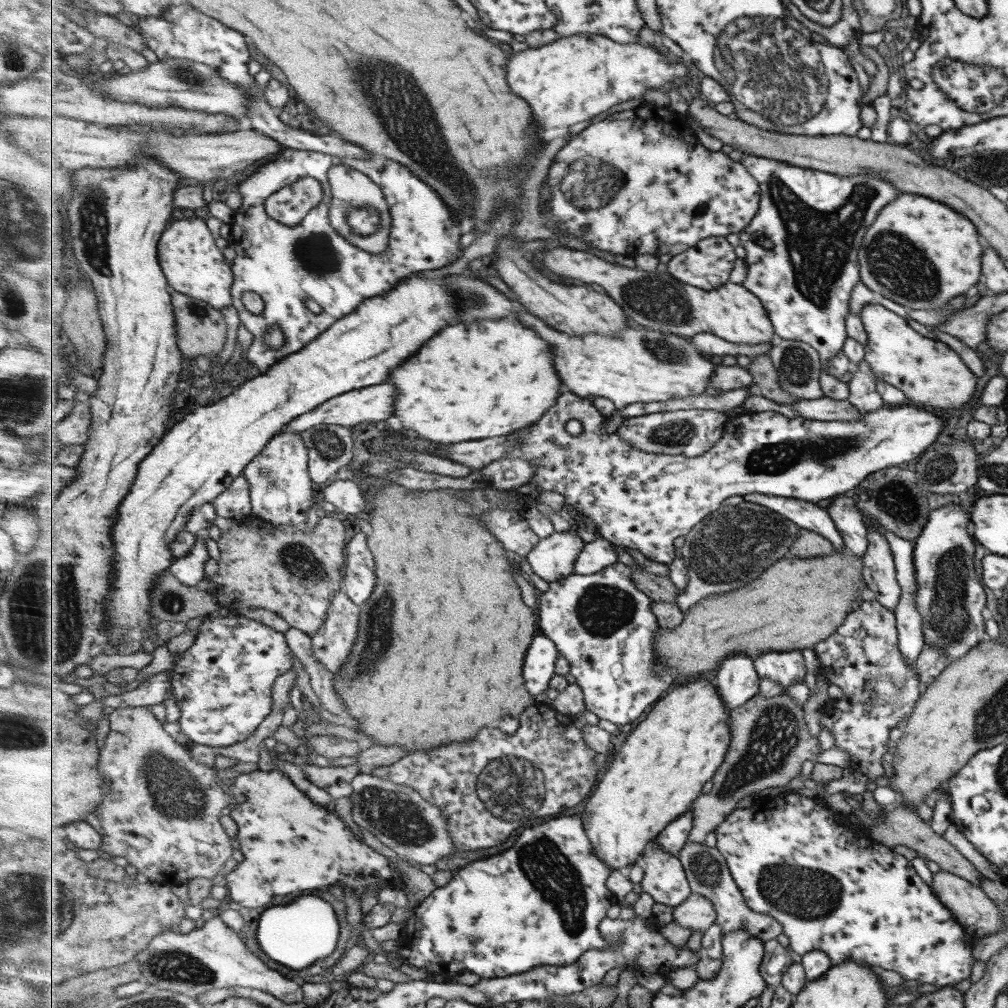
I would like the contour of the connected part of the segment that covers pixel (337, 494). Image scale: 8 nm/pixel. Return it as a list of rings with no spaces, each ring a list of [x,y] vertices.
[[[334,480],[325,488],[325,500],[348,516],[355,516],[368,508],[368,498],[362,485],[354,480]]]

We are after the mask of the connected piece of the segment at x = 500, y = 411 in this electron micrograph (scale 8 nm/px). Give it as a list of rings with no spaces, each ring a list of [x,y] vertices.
[[[478,320],[474,324],[458,324],[458,326],[448,326],[448,330],[442,330],[442,334],[438,334],[438,338],[434,338],[434,342],[428,342],[426,346],[422,346],[422,354],[416,354],[414,358],[410,358],[410,362],[406,362],[406,366],[402,366],[402,370],[394,370],[394,378],[392,384],[398,386],[398,418],[402,418],[404,428],[418,432],[422,438],[428,440],[436,440],[436,442],[466,442],[466,440],[484,440],[484,438],[494,438],[494,436],[506,436],[512,434],[514,430],[520,428],[529,428],[542,420],[554,405],[558,404],[562,398],[562,380],[556,374],[556,368],[552,364],[552,352],[550,352],[550,344],[538,336],[536,330],[526,328],[524,324],[520,324],[518,320]]]

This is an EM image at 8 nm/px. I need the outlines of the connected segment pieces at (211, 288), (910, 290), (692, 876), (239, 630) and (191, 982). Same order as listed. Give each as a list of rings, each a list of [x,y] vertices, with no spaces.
[[[194,216],[171,223],[162,237],[160,251],[161,265],[172,289],[176,288],[178,292],[205,300],[218,310],[234,304],[232,288],[237,278],[234,276],[233,264],[228,262],[228,258],[220,250],[206,218]]]
[[[901,193],[888,202],[866,230],[858,251],[860,280],[877,296],[888,298],[907,310],[942,309],[950,300],[974,292],[982,274],[981,256],[984,246],[970,219],[956,210],[918,194]]]
[[[688,842],[682,850],[681,859],[685,863],[689,873],[689,879],[693,886],[693,892],[706,896],[714,902],[718,910],[718,924],[722,927],[722,938],[726,934],[738,933],[738,930],[748,930],[750,934],[762,938],[762,940],[773,941],[778,936],[785,934],[784,924],[770,914],[762,914],[750,907],[748,899],[742,892],[741,887],[734,878],[725,854],[718,848],[708,846],[706,842]]]
[[[207,615],[199,626],[194,644],[170,670],[177,704],[181,708],[178,720],[181,730],[195,743],[208,746],[232,746],[254,736],[262,723],[274,712],[274,686],[278,678],[291,671],[295,652],[286,633],[264,622],[242,616]]]
[[[218,915],[206,921],[203,927],[187,934],[179,930],[162,932],[144,952],[138,954],[136,960],[142,965],[143,980],[150,981],[152,986],[196,998],[214,988],[248,986],[263,990],[289,1005],[306,1000],[302,984],[286,978],[278,970],[272,970],[244,944],[240,934]]]

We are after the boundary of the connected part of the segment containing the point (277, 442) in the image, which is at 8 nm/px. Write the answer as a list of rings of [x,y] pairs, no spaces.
[[[288,432],[274,437],[265,452],[252,461],[245,475],[252,482],[252,515],[276,527],[310,523],[310,514],[317,503],[314,498],[314,479],[310,472],[310,448],[302,432]]]

